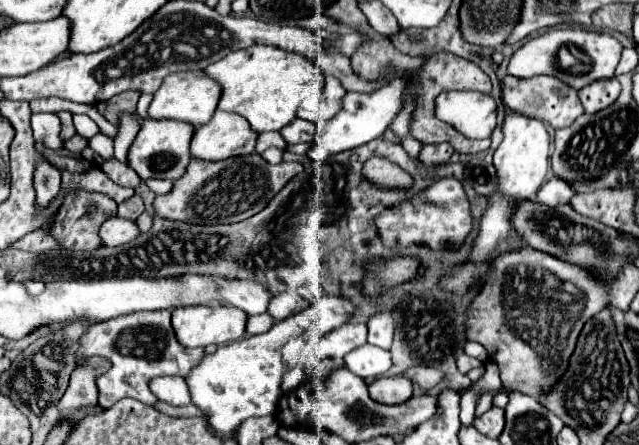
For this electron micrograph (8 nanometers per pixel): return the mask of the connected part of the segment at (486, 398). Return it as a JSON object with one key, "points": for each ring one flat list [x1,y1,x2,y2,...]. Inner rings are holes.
{"points":[[501,386,501,390,497,390,497,392,483,392,483,394,479,394,479,398,477,398,477,408,475,408,475,416,485,414,485,412,493,406,493,396,499,394,499,392,511,392,511,390,507,390,505,386]]}

